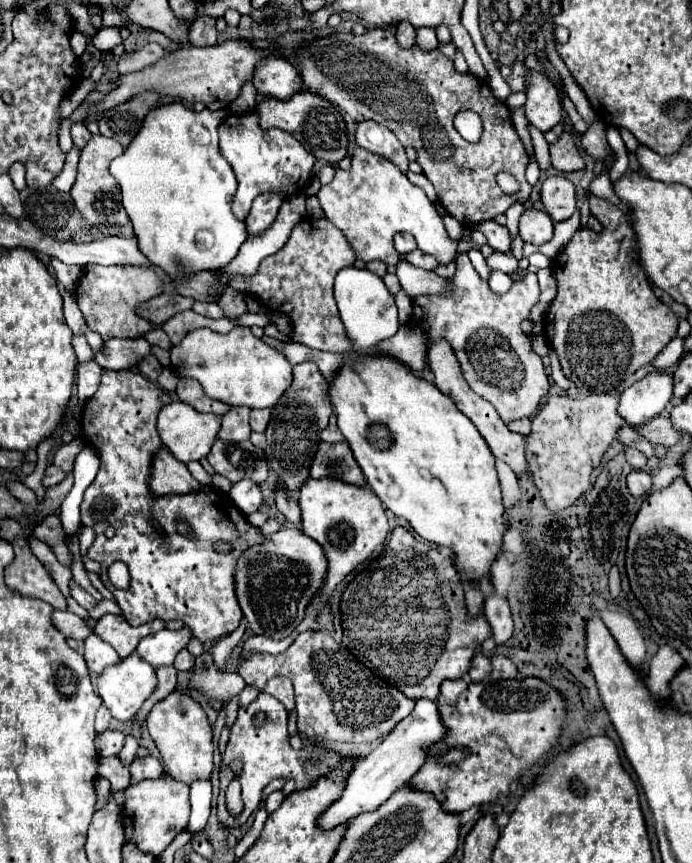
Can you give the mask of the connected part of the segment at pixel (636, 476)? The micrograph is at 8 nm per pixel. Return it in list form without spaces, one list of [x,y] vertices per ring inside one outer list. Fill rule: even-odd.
[[[632,470],[626,478],[626,484],[628,484],[628,490],[634,498],[646,496],[652,492],[652,476],[644,470]]]

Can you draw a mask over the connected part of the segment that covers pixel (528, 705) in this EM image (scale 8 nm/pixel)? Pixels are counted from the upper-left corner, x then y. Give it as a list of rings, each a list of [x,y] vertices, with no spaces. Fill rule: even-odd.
[[[508,678],[508,680],[484,680],[484,682],[464,682],[446,680],[438,696],[438,710],[446,726],[450,726],[450,738],[442,746],[434,746],[434,754],[418,774],[408,782],[416,790],[434,792],[448,812],[464,812],[474,804],[486,804],[498,800],[500,794],[510,794],[510,784],[524,772],[540,764],[558,744],[562,724],[566,720],[568,700],[560,690],[544,682],[542,678]]]

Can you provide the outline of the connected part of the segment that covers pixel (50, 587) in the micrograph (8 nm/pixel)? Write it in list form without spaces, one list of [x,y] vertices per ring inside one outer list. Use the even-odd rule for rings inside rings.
[[[16,538],[12,540],[12,544],[16,558],[4,572],[6,586],[28,598],[44,600],[52,604],[56,610],[66,610],[66,598],[62,596],[48,568],[32,554],[28,540]]]

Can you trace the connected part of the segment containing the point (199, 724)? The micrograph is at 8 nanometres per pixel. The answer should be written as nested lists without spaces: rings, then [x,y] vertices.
[[[172,692],[158,704],[148,714],[146,720],[148,732],[158,746],[162,754],[162,762],[166,766],[166,774],[174,778],[176,782],[182,782],[190,786],[196,780],[210,780],[212,776],[212,728],[206,720],[206,712],[198,702],[184,694]]]

